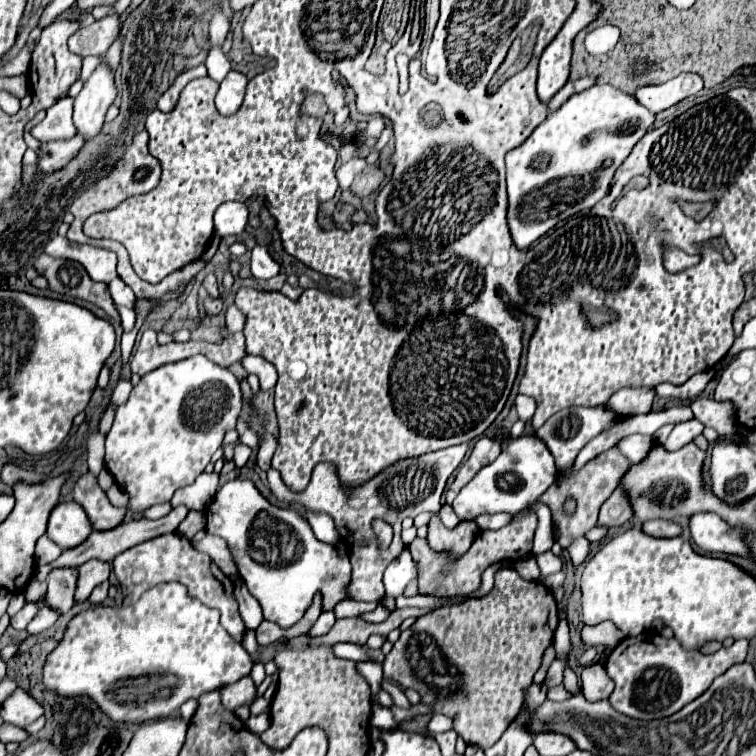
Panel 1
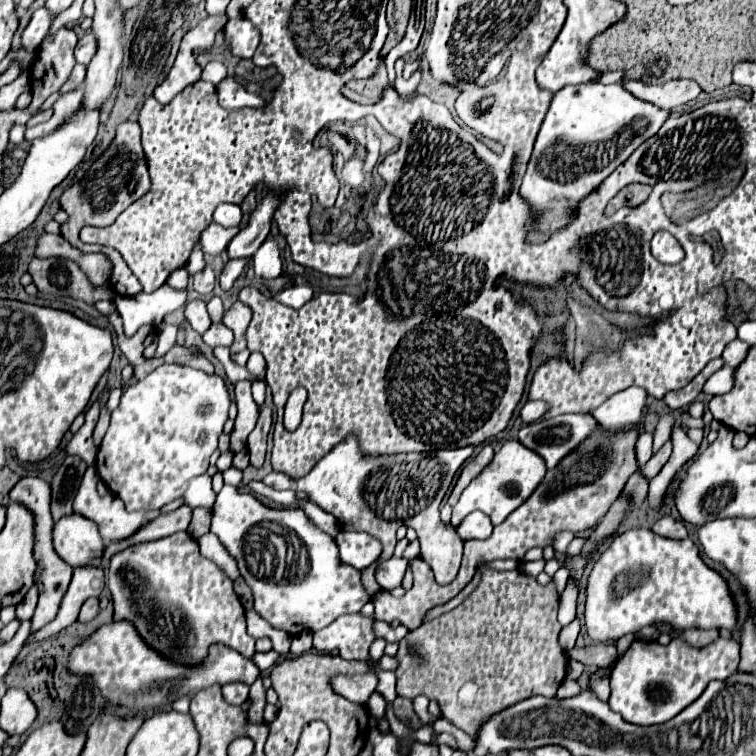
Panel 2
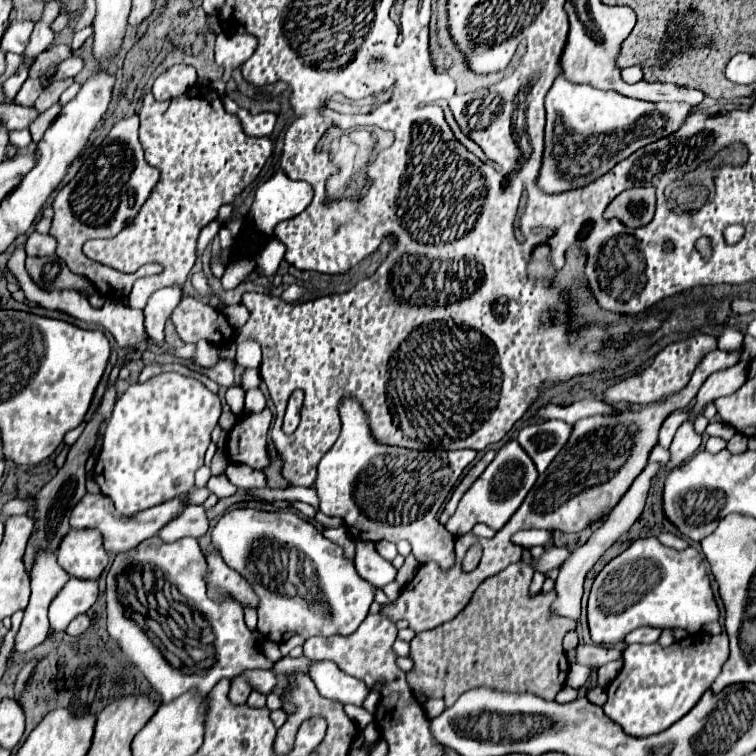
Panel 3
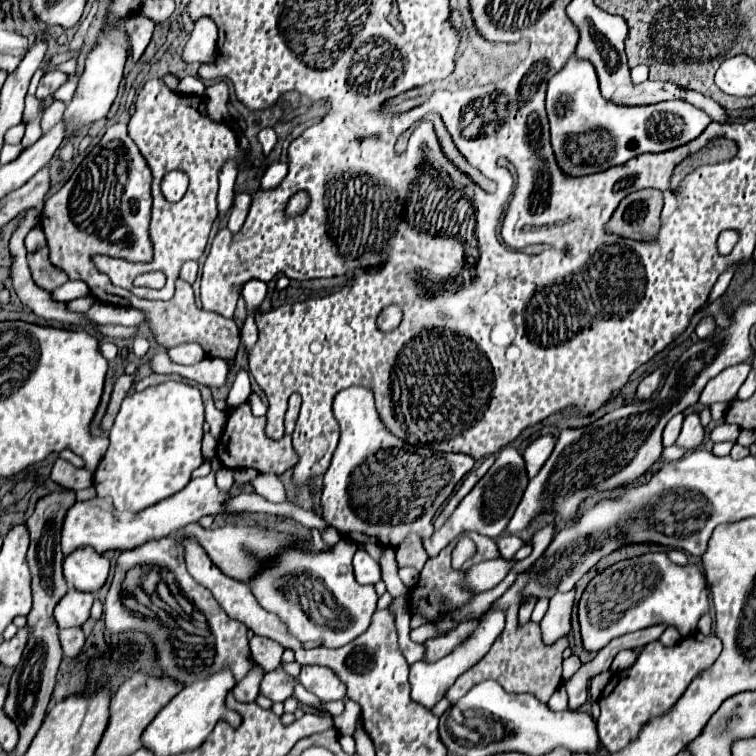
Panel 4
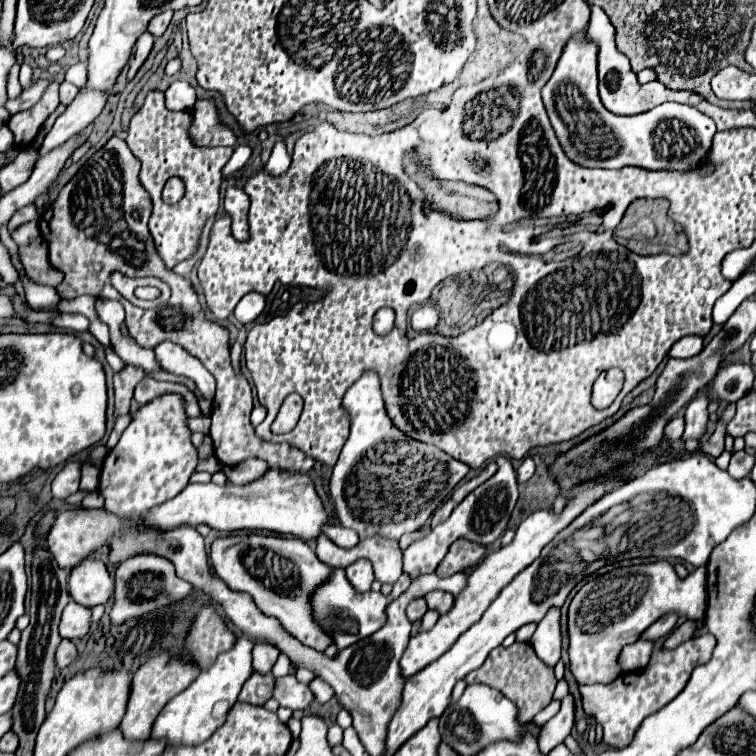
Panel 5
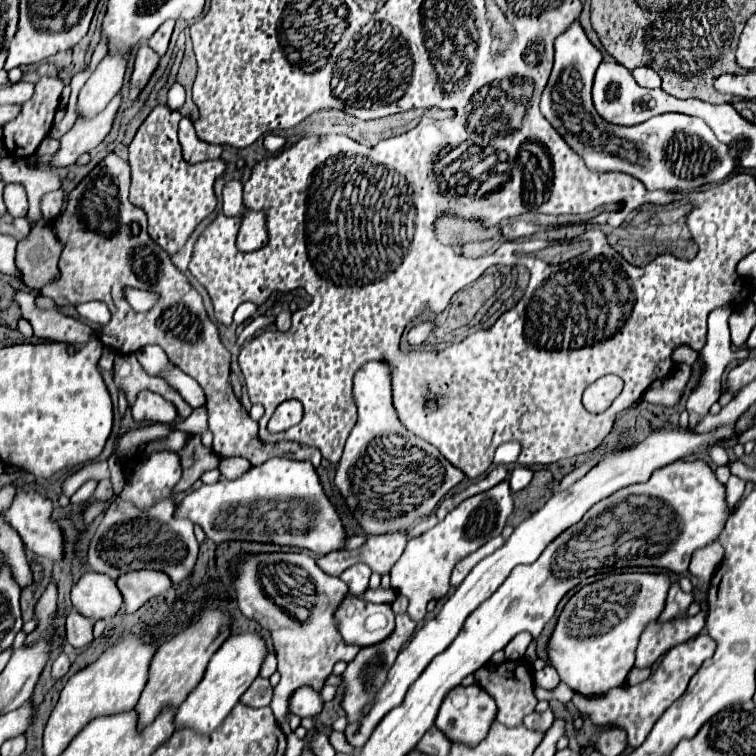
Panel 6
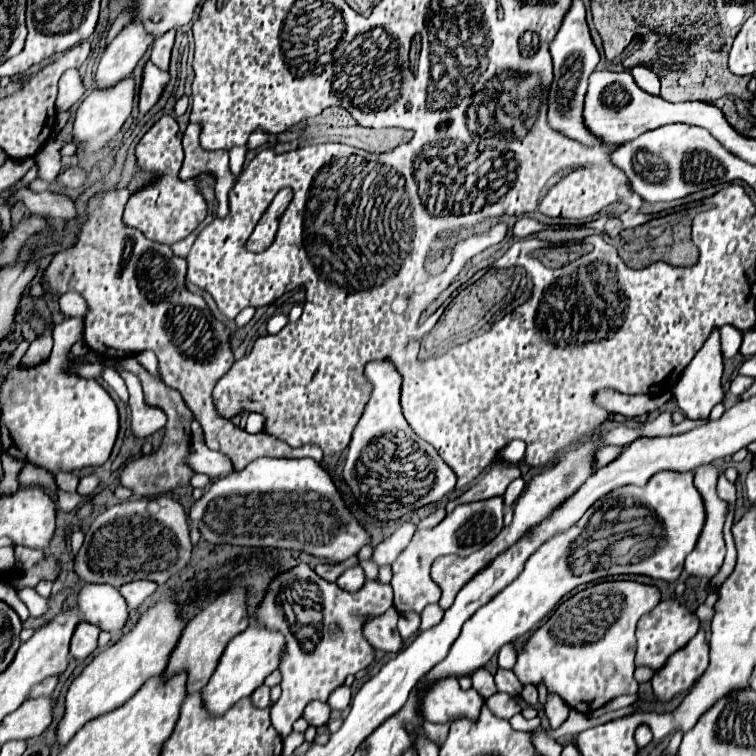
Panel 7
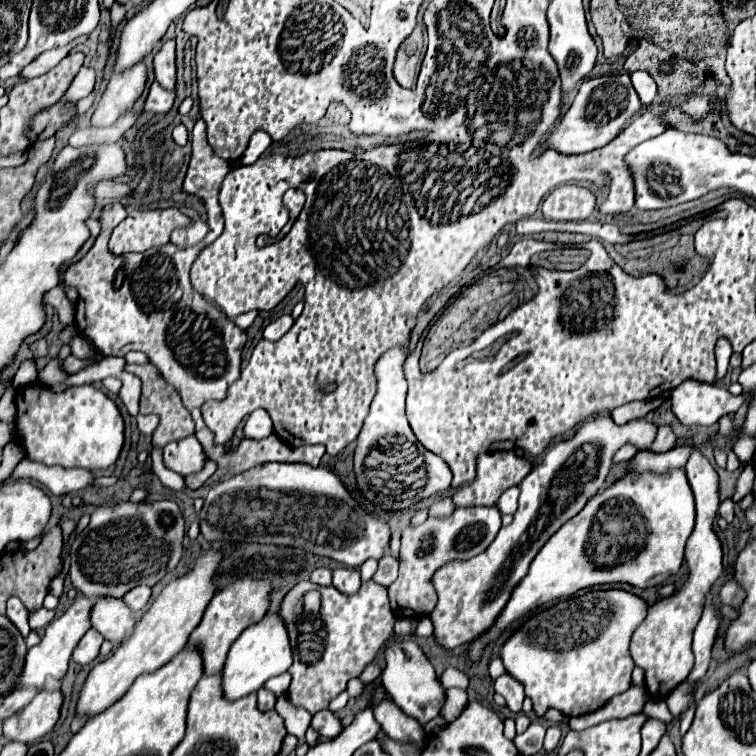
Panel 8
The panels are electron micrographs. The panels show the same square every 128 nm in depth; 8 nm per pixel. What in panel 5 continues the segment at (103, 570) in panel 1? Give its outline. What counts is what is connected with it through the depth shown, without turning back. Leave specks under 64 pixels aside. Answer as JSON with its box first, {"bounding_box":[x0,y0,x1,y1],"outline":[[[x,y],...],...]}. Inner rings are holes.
{"bounding_box":[60,600,90,640],"outline":[[[74,600],[68,602],[60,622],[60,636],[66,640],[84,638],[90,630],[90,608],[82,608]]]}

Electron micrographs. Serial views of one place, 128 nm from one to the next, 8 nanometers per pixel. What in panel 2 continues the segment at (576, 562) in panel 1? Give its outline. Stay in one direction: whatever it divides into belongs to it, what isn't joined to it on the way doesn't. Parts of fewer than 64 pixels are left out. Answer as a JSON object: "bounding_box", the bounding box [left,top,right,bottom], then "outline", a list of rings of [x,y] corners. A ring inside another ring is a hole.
{"bounding_box":[552,532,578,627],"outline":[[[558,532],[558,534],[552,538],[552,548],[555,550],[555,558],[557,560],[565,558],[565,551],[568,544],[572,542],[572,538],[574,538],[572,532]],[[568,580],[563,593],[560,595],[560,606],[558,609],[558,621],[562,627],[570,624],[576,617],[578,598],[578,586],[573,580]]]}

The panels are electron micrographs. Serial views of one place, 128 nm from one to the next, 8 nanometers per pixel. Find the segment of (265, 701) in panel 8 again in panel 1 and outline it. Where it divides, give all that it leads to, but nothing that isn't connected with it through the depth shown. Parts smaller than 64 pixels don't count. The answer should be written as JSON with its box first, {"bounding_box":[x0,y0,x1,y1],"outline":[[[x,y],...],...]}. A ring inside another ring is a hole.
{"bounding_box":[220,676,256,710],"outline":[[[244,676],[242,680],[238,680],[238,682],[230,684],[230,686],[222,686],[222,688],[220,688],[220,694],[222,694],[222,704],[224,704],[224,708],[236,710],[238,706],[254,700],[254,696],[256,696],[256,686],[254,686],[254,682],[252,682],[250,676]]]}

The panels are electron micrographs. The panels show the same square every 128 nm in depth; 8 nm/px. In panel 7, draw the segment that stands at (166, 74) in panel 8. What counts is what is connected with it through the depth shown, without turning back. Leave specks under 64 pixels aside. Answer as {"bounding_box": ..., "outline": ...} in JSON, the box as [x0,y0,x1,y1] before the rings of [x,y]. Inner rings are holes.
{"bounding_box":[150,30,174,70],"outline":[[[174,30],[166,32],[164,36],[158,36],[152,44],[152,54],[150,54],[150,60],[158,66],[158,68],[164,68],[168,70],[168,64],[170,64],[170,50],[172,50],[172,44],[174,44]]]}

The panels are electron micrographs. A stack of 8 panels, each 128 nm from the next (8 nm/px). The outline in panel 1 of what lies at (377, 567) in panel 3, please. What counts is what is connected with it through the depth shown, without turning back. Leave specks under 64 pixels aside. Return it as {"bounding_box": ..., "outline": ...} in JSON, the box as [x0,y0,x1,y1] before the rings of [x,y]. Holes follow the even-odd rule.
{"bounding_box":[384,550,418,596],"outline":[[[404,550],[396,560],[392,560],[384,570],[384,586],[388,596],[400,596],[410,580],[418,578],[416,566],[408,550]]]}

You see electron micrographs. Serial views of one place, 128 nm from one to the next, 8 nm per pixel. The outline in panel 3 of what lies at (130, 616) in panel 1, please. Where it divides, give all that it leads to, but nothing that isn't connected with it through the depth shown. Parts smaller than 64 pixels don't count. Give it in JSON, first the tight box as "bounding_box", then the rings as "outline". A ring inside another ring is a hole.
{"bounding_box":[244,670,278,694],"outline":[[[250,670],[250,672],[244,672],[244,676],[250,680],[252,688],[262,694],[270,694],[278,684],[276,674],[270,670]]]}

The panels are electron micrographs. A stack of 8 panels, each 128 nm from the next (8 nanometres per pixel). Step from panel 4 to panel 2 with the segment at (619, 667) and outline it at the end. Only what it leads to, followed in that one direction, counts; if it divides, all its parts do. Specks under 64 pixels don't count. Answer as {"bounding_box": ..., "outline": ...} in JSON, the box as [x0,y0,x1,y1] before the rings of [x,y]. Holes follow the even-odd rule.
{"bounding_box":[568,644,616,668],"outline":[[[590,644],[582,648],[574,646],[568,656],[584,666],[608,668],[616,660],[616,646],[614,644]]]}

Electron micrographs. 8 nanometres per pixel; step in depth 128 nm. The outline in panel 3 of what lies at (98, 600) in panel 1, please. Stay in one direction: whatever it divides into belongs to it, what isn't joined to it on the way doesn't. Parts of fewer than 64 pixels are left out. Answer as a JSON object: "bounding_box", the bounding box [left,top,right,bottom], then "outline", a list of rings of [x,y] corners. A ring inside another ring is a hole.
{"bounding_box":[66,614,90,636],"outline":[[[82,614],[82,616],[78,616],[76,620],[70,622],[70,626],[66,628],[66,634],[68,634],[68,636],[80,636],[80,634],[86,632],[88,626],[90,626],[90,620],[88,620],[86,614]]]}

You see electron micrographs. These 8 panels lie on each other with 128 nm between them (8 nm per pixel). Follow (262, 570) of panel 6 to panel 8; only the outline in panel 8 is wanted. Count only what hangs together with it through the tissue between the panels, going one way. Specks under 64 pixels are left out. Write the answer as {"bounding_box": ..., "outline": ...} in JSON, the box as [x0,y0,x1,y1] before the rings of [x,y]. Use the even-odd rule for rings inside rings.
{"bounding_box":[280,580,396,714],"outline":[[[374,580],[364,582],[360,592],[352,596],[342,594],[336,588],[322,588],[312,582],[300,582],[286,594],[280,616],[286,622],[294,650],[294,664],[288,670],[292,674],[288,700],[294,706],[306,708],[310,714],[328,708],[330,700],[346,690],[348,680],[360,676],[360,672],[376,658],[378,650],[394,634],[396,622],[388,602],[388,590]],[[310,590],[318,590],[322,598],[318,616],[308,616],[304,610],[304,596]]]}

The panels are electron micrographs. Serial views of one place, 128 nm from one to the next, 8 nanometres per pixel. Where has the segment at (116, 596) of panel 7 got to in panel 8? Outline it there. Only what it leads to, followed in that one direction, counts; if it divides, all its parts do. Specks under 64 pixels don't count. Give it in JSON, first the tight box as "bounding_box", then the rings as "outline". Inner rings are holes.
{"bounding_box":[92,598,134,644],"outline":[[[102,598],[92,608],[92,628],[98,630],[112,644],[122,644],[130,638],[134,630],[132,610],[124,604],[124,600]]]}

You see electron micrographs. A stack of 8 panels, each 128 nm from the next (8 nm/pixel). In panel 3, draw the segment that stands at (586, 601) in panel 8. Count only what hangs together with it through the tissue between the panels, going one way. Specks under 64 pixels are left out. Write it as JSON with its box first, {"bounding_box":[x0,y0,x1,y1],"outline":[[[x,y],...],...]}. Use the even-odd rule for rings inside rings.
{"bounding_box":[588,538,718,646],"outline":[[[658,538],[636,540],[596,576],[588,598],[588,626],[594,644],[616,646],[628,632],[640,626],[682,628],[688,634],[718,620],[718,606],[702,556],[694,546],[678,552],[666,548]]]}

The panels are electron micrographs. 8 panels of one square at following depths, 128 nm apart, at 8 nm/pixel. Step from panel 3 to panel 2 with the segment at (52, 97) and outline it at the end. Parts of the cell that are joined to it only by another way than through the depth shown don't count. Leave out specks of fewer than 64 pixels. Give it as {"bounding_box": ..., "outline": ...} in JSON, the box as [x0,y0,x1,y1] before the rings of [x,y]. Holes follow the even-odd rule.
{"bounding_box":[60,64,86,92],"outline":[[[76,64],[74,66],[74,70],[72,70],[72,74],[68,76],[68,80],[64,82],[64,86],[60,88],[60,92],[70,92],[70,90],[74,90],[74,88],[78,88],[82,82],[84,82],[84,76],[86,76],[86,72],[84,72],[86,68],[82,66],[82,64]]]}

